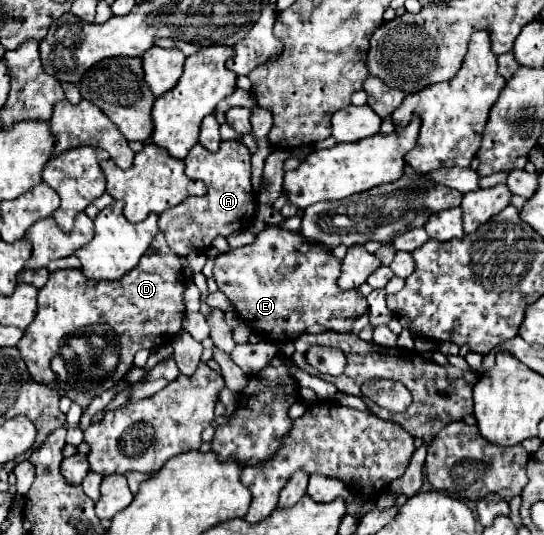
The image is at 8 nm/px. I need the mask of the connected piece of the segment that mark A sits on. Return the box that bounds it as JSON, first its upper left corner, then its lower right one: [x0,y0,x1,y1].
[158,141,256,257]

